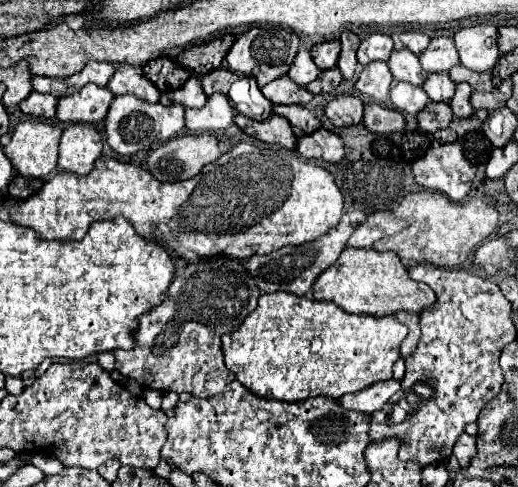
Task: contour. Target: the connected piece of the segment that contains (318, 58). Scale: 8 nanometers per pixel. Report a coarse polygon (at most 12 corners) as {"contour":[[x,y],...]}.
{"contour":[[329,40],[311,48],[313,62],[321,70],[337,64],[341,44]]}

